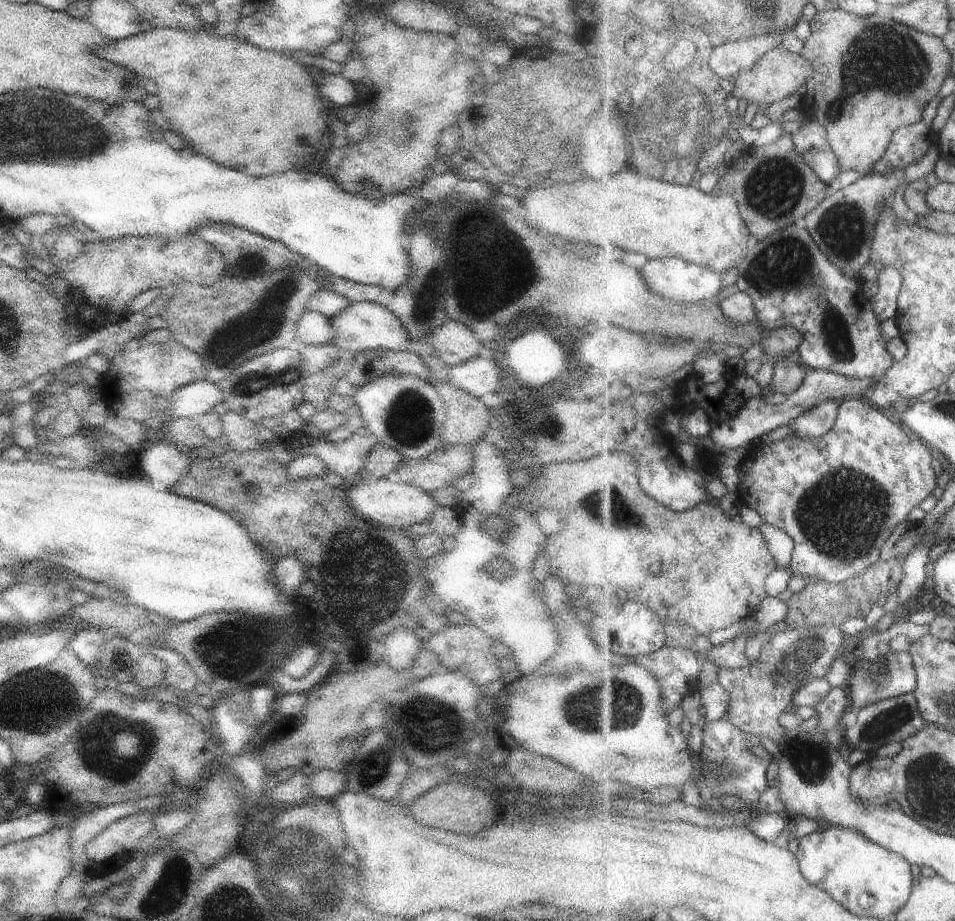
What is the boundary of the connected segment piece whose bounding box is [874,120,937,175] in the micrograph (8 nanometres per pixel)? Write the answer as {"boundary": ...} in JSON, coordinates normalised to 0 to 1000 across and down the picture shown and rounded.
{"boundary":[[[968,130],[948,136],[938,143],[929,167],[916,179],[915,188],[932,190],[935,186],[963,176],[980,156],[980,149],[977,137]]]}

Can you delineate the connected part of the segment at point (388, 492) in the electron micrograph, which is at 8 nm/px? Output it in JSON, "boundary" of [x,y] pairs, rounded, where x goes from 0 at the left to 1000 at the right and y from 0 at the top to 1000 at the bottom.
{"boundary":[[[412,518],[377,523],[374,528],[363,529],[362,541],[371,554],[377,554],[381,558],[383,565],[422,578],[426,578],[434,569],[448,568],[454,556],[462,550],[446,532],[413,521]]]}

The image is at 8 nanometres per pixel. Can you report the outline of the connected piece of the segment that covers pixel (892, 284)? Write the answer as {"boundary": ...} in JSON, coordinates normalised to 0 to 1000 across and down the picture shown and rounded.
{"boundary":[[[929,290],[921,298],[921,316],[913,324],[916,339],[926,349],[939,346],[941,339],[941,322],[946,315],[947,302],[942,293]]]}

